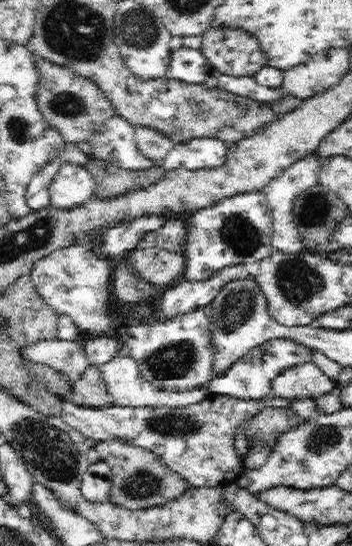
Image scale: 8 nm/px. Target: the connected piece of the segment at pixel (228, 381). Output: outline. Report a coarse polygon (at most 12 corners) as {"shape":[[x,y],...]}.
{"shape":[[287,339],[253,348],[206,387],[239,400],[273,398],[274,379],[311,362]]}

